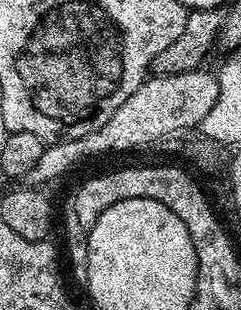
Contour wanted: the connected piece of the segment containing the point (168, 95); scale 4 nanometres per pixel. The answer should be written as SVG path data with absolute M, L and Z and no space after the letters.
M201 67L194 71L186 71L182 75L161 73L149 76L140 84L138 91L134 91L134 95L130 95L130 99L126 99L126 103L122 103L118 111L114 111L110 120L102 123L102 127L98 127L98 131L90 131L90 135L82 135L73 141L58 141L49 144L42 151L42 159L38 159L38 167L34 167L34 171L30 171L30 175L26 178L27 184L32 187L44 187L47 186L47 181L56 181L63 173L70 172L83 157L100 157L103 153L128 153L131 149L142 148L143 145L152 147L158 139L162 139L162 135L170 135L170 131L199 127L202 119L206 119L210 107L214 107L214 102L218 99L216 73L212 71L207 73L206 70L207 68Z

